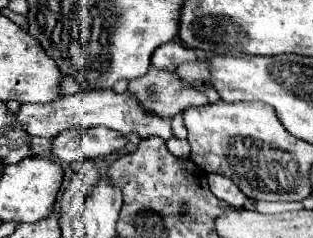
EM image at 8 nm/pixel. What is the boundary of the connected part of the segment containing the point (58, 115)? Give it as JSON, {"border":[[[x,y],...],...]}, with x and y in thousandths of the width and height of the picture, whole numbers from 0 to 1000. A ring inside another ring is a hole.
{"border":[[[265,378],[233,403],[188,403],[157,437],[67,437],[54,471],[54,513],[67,513],[80,529],[80,555],[93,555],[99,571],[137,571],[137,580],[169,580],[214,538],[297,538],[297,529],[342,529],[387,563],[431,555],[450,580],[514,571],[521,588],[540,588],[553,571],[540,496],[482,487],[457,471],[457,454],[431,420],[419,420],[412,387],[367,395],[361,378],[323,378],[323,387]]]}

